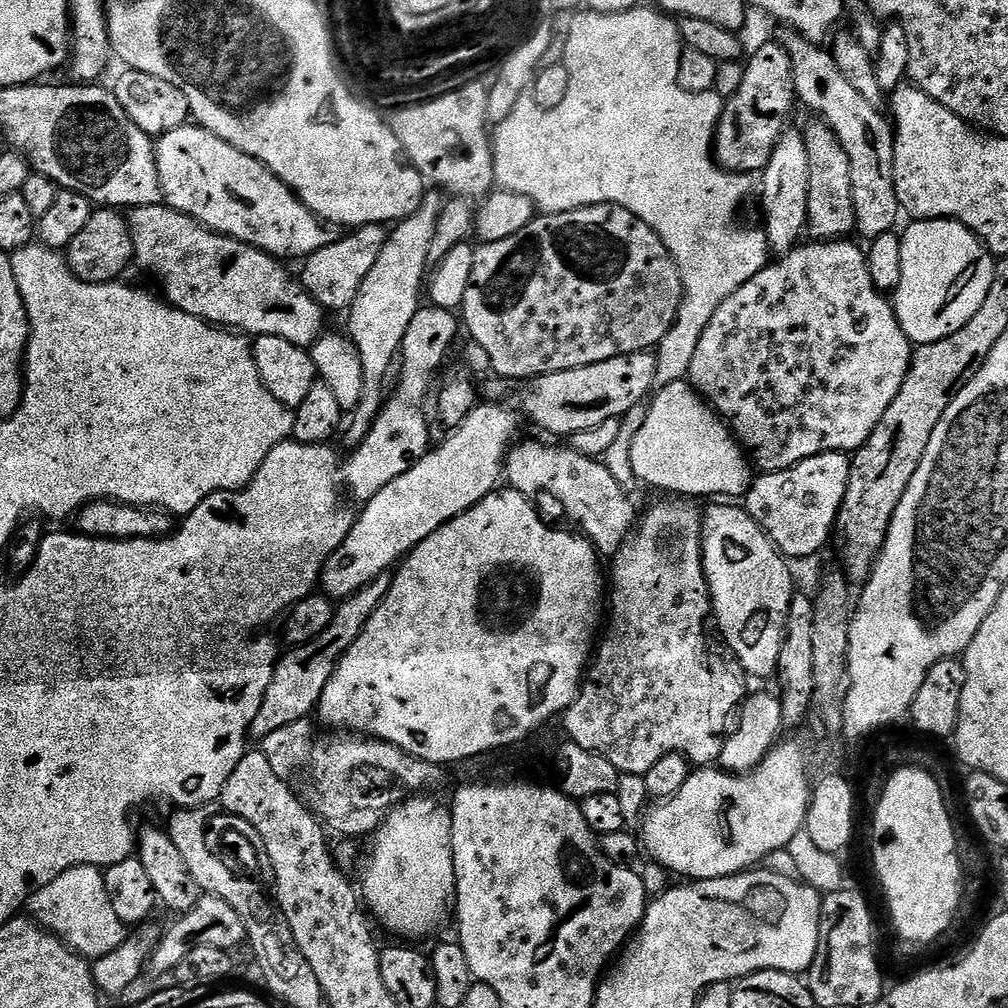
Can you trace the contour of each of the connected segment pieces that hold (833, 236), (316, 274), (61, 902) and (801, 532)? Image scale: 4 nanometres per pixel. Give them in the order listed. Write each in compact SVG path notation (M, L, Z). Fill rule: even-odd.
M823 122L803 129L806 159L810 161L810 194L808 195L807 235L813 241L842 240L856 232L854 190L850 186L850 158L838 142L838 134Z
M368 224L365 228L357 228L344 234L344 237L333 239L322 250L303 261L304 276L302 283L305 290L315 298L325 310L352 307L354 298L358 298L358 290L362 290L362 282L366 274L378 262L378 254L382 254L382 246L388 241L389 229L382 224Z
M89 864L58 874L50 886L42 886L32 895L26 908L32 911L30 916L35 923L89 962L118 950L126 935L126 925L118 918L114 906L110 906L103 871Z
M823 452L798 462L793 468L757 475L748 489L746 511L785 557L812 556L836 528L849 467L850 460L845 453Z

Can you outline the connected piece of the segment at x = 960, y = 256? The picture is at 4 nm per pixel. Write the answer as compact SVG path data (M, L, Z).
M916 220L902 232L902 282L894 293L896 317L913 345L938 342L966 326L990 294L996 260L965 224Z

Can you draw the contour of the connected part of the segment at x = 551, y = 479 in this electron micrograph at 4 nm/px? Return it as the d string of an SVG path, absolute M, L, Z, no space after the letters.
M524 440L513 443L506 457L506 480L515 491L521 492L527 500L536 505L536 511L552 522L560 522L563 516L569 516L576 524L584 524L583 535L591 540L601 557L611 558L620 553L620 547L628 541L638 523L636 504L631 500L629 489L623 488L610 474L610 470L595 456L576 452L571 446L555 448L552 444L543 444L540 440Z

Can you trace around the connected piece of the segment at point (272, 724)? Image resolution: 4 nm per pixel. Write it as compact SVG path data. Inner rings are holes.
M385 574L364 586L362 590L358 590L353 596L347 596L346 599L339 601L330 626L326 626L326 630L318 634L318 638L289 647L287 649L289 652L285 656L283 653L277 659L274 678L266 690L266 698L262 698L262 710L254 714L251 735L255 739L257 736L257 741L263 742L267 736L274 734L274 730L290 726L290 722L309 719L317 711L322 690L326 690L326 682L330 682L346 650L350 650L350 646L358 642L358 634L366 630L366 622L370 622L374 610L382 606L391 585L392 576Z

